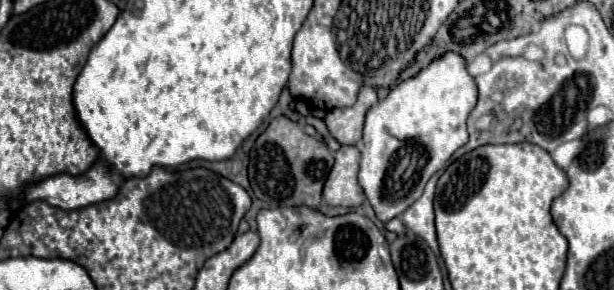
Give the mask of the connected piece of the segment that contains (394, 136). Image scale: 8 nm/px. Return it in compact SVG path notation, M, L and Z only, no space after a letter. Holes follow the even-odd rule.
M446 52L418 76L392 88L386 100L368 110L361 142L358 182L380 222L388 222L412 206L422 196L430 176L468 142L466 118L476 106L476 98L478 88L474 78L466 72L464 58L460 54ZM400 142L406 142L406 146L400 148Z

